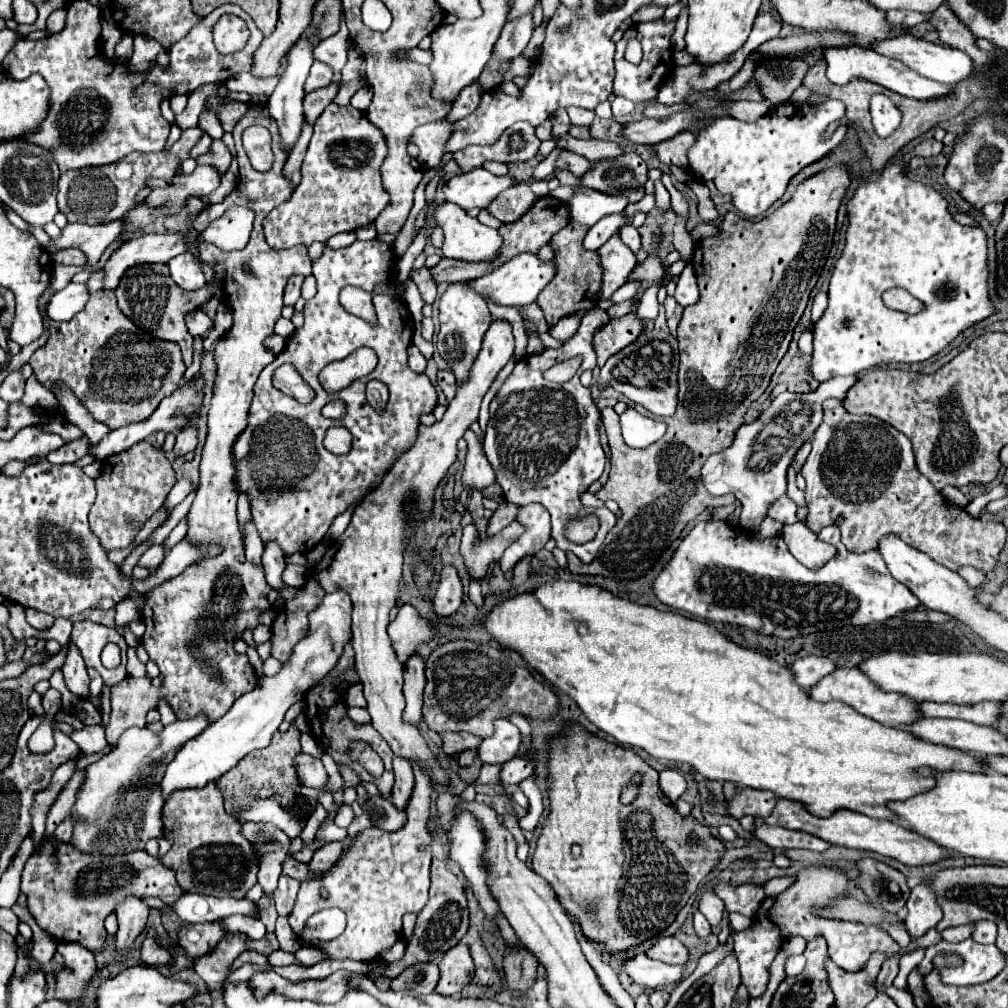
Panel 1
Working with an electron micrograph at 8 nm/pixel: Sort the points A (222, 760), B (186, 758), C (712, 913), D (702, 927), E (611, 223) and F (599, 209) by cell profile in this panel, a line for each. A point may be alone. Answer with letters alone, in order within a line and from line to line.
A B
C
D
E
F

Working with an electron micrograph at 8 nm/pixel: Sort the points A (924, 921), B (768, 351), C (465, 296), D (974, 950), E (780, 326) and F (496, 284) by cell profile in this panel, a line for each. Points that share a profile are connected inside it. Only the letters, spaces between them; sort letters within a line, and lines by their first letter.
A
B E
C
D
F

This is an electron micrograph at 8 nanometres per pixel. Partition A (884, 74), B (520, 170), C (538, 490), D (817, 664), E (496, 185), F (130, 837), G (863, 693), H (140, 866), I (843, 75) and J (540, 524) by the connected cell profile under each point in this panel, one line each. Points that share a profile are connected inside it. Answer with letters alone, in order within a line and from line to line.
A I
B
C
D
E
F
G
H
J

